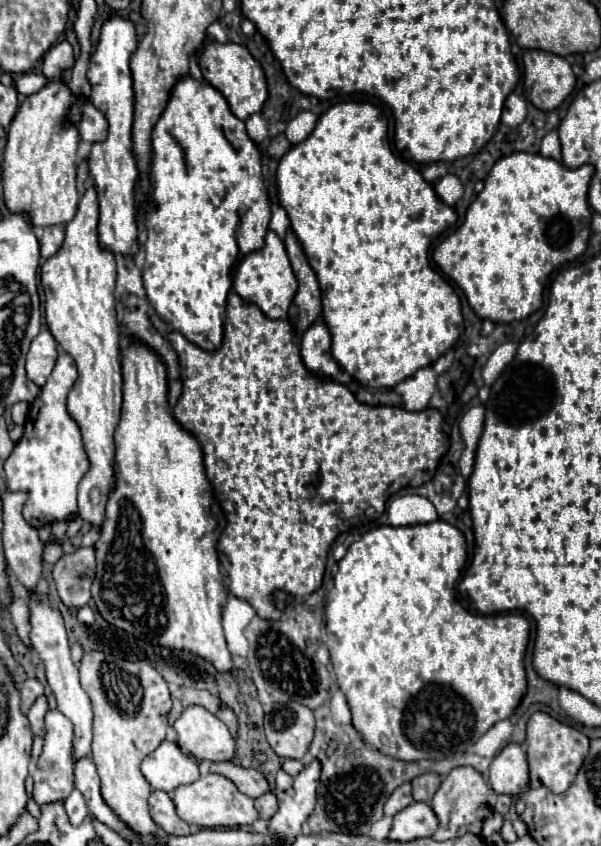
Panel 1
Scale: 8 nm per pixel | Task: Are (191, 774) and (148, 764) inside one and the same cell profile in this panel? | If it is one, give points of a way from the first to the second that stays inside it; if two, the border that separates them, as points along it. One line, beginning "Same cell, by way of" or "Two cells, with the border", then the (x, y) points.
Same cell, by way of (169, 771)

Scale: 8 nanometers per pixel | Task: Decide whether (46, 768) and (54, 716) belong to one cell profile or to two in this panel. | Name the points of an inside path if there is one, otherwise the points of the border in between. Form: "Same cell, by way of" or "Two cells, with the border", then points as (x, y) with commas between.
Same cell, by way of (55, 742)

